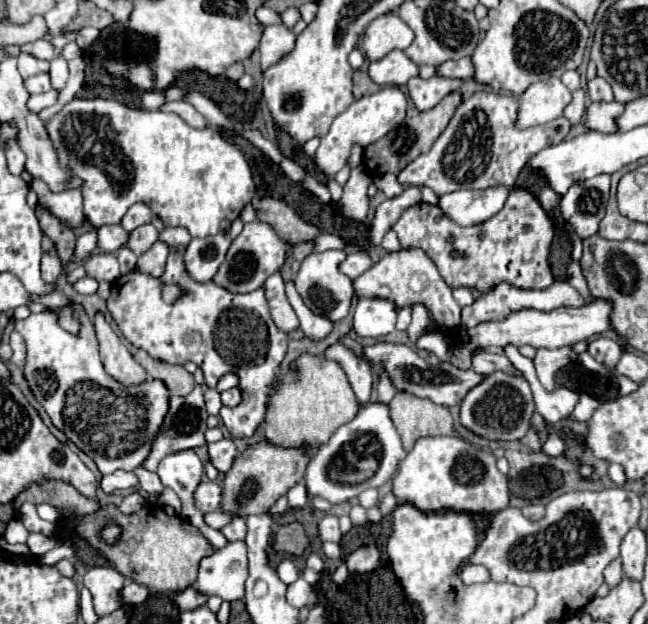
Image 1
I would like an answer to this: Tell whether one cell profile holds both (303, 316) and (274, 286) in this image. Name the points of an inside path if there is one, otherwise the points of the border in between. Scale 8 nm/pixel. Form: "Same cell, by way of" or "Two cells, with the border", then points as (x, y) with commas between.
Two cells, with the border (286, 282), (286, 296), (288, 302), (290, 302), (292, 308), (294, 309), (294, 312), (296, 313), (296, 316), (298, 317), (299, 327)

